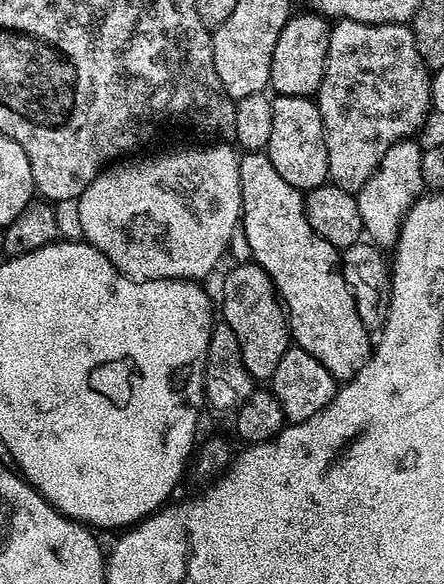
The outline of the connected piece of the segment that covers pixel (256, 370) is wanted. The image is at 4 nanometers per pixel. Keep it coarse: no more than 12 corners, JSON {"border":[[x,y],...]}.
{"border":[[252,260],[222,278],[220,318],[251,379],[292,345],[268,272]]}

